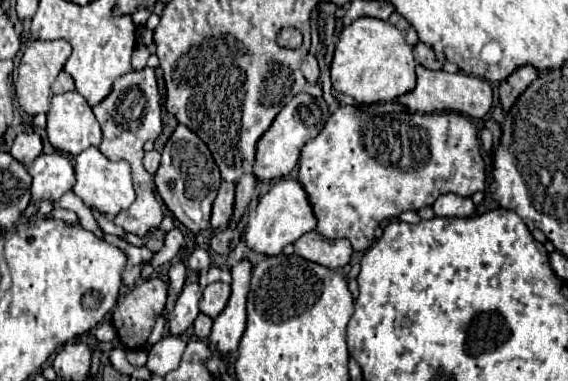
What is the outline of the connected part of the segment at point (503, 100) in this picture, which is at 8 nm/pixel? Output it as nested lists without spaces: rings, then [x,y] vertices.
[[[524,66],[518,68],[516,72],[512,72],[506,80],[500,82],[500,104],[502,104],[502,112],[504,116],[508,114],[508,110],[514,106],[514,102],[518,100],[518,96],[538,78],[538,70],[532,66]]]

